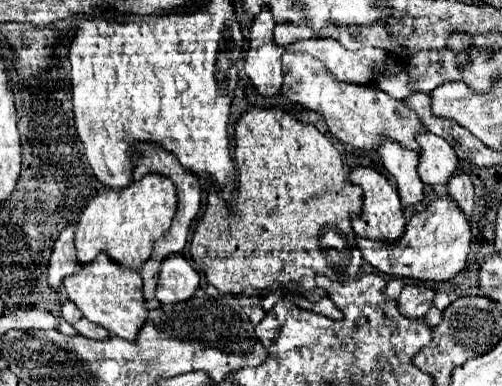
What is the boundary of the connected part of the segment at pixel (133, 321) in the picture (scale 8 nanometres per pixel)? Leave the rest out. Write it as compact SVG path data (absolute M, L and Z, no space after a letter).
M99 254L91 264L83 266L81 272L65 278L65 290L71 302L81 310L81 314L109 330L113 336L125 338L129 342L137 340L139 330L147 322L147 306L143 296L143 280L139 272L115 264L113 260Z

